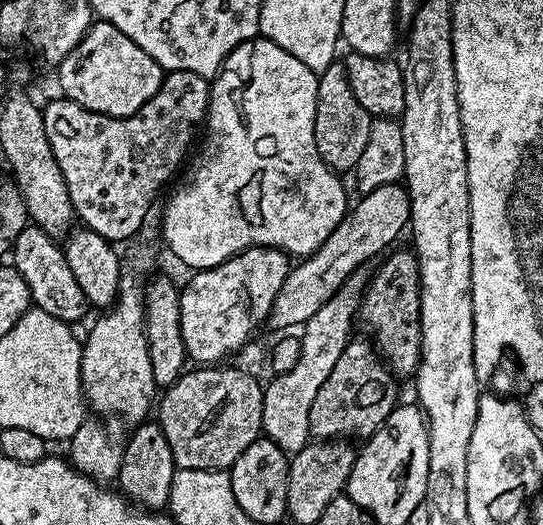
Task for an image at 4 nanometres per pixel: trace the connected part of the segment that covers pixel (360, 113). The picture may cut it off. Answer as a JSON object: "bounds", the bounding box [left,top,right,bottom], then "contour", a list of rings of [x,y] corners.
{"bounds":[314,61,372,172],"contour":[[[335,61],[318,75],[316,89],[316,117],[314,118],[314,136],[316,149],[320,157],[334,172],[353,172],[357,168],[360,156],[364,154],[364,145],[368,145],[368,133],[372,116],[356,101],[356,93],[348,85],[348,73],[341,62]]]}

